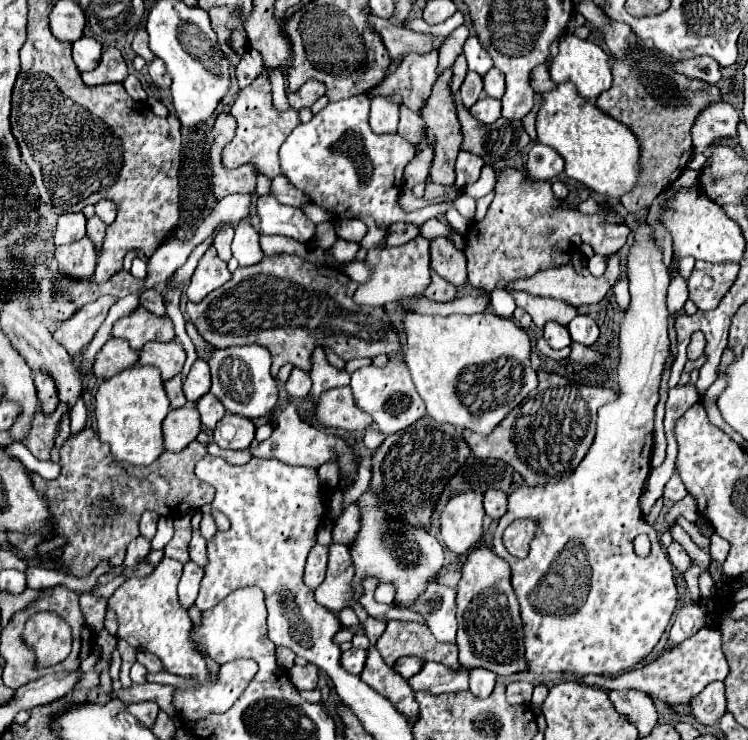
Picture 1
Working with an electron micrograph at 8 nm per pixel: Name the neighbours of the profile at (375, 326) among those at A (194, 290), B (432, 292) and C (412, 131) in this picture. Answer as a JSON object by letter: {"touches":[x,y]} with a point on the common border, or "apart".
{"A":{"touches":[215,289]},"B":"apart","C":"apart"}

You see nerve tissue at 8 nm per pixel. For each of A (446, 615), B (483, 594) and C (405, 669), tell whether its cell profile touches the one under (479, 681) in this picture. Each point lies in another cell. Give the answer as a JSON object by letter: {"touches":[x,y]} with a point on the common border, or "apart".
{"A":"apart","B":{"touches":[485,669]},"C":"apart"}

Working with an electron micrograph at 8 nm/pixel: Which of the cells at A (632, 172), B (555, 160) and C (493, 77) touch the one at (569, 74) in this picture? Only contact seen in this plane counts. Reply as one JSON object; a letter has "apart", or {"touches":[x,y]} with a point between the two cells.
{"A":{"touches":[576,90]},"B":"apart","C":"apart"}

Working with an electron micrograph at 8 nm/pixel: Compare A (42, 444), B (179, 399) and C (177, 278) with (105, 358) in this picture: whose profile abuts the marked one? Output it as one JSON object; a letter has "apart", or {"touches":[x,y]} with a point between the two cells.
{"A":"apart","B":"apart","C":"apart"}

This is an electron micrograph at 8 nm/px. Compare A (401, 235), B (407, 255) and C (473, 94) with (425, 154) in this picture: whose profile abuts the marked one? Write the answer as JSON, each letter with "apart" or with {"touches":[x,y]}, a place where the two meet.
{"A":"apart","B":"apart","C":"apart"}

